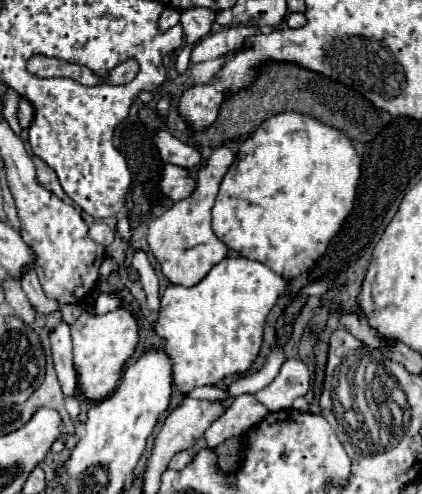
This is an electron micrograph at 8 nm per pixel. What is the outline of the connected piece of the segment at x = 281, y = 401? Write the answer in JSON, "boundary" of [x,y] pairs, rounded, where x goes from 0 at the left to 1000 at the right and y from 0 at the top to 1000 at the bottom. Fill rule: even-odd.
{"boundary":[[[680,725],[652,761],[652,769],[614,789],[604,806],[633,822],[637,834],[661,834],[690,826],[704,802],[727,798],[732,789],[732,749],[704,725]]]}

